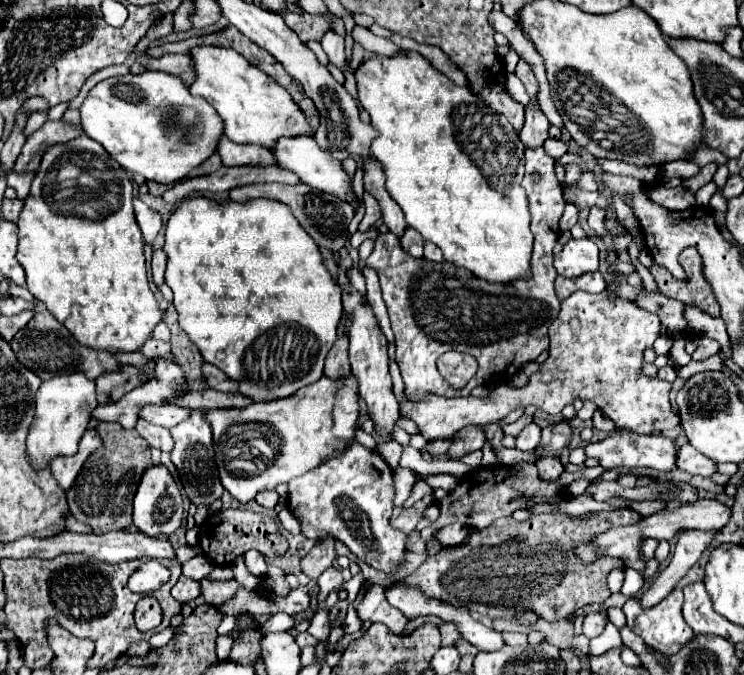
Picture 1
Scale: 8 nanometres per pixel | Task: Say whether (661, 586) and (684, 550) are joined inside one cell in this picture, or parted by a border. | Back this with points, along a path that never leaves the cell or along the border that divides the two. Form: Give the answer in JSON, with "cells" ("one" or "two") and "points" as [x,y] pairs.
{"cells":"one","points":[[675,568]]}

